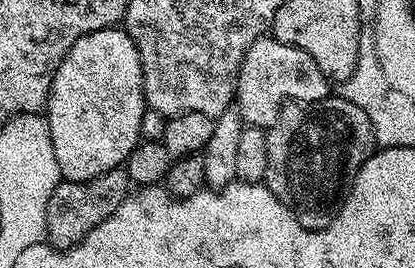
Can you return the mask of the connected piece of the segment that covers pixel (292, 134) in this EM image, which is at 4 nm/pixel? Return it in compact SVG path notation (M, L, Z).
M338 97L314 103L290 102L265 132L267 173L264 184L307 229L318 231L335 218L349 198L355 177L375 150L373 126L351 100Z

